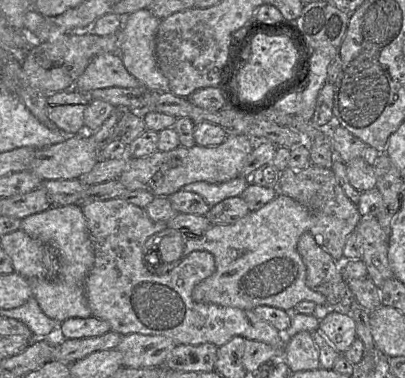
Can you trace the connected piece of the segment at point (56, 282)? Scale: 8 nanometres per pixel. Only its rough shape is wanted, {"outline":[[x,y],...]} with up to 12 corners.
{"outline":[[81,205],[52,206],[20,229],[57,254],[55,277],[28,279],[57,323],[92,316],[95,253]]}

